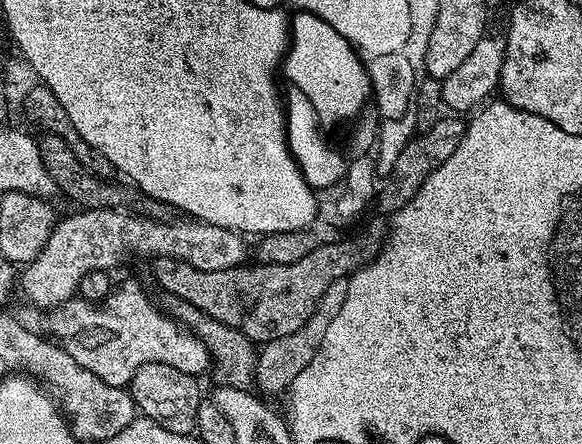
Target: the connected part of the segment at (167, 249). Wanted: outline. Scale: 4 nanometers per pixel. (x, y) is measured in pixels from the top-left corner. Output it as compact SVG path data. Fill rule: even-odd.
M89 208L76 213L76 216L56 223L41 254L22 269L21 292L23 288L24 298L42 310L53 309L72 299L85 274L93 270L115 270L134 252L150 258L168 256L197 270L229 270L240 267L248 259L248 237L244 233L206 224L203 220L179 218L183 220L171 224L167 220L151 220L114 208Z

